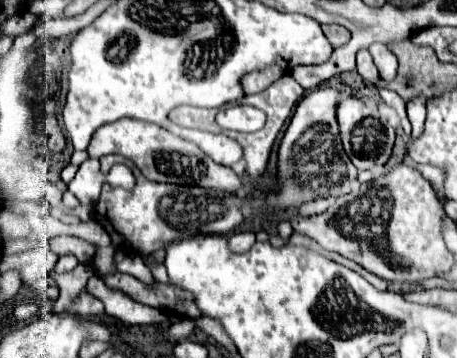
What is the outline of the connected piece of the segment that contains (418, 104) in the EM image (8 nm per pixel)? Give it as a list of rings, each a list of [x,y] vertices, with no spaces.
[[[413,98],[411,102],[407,102],[407,114],[409,114],[409,120],[413,124],[411,138],[421,138],[421,134],[423,134],[425,102],[427,102],[427,98]]]

